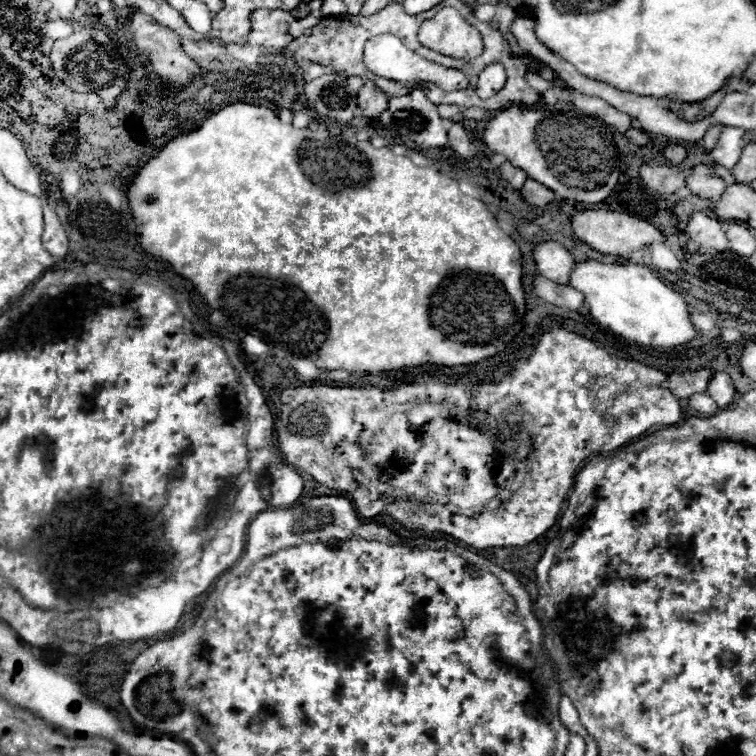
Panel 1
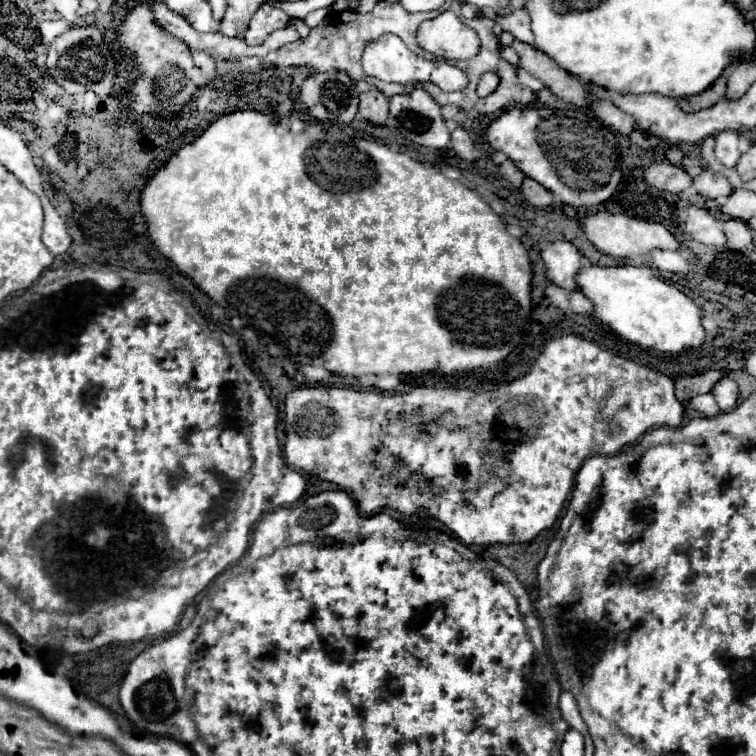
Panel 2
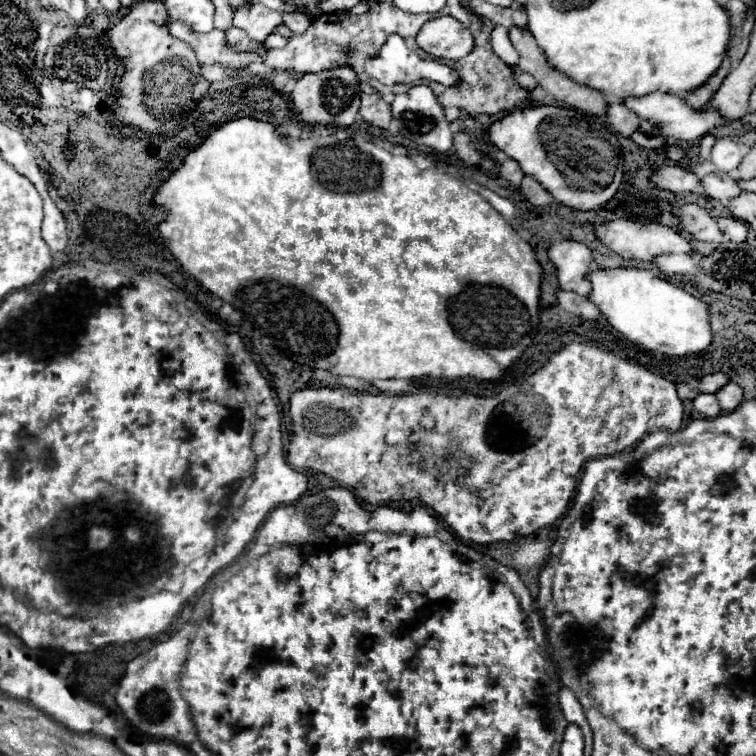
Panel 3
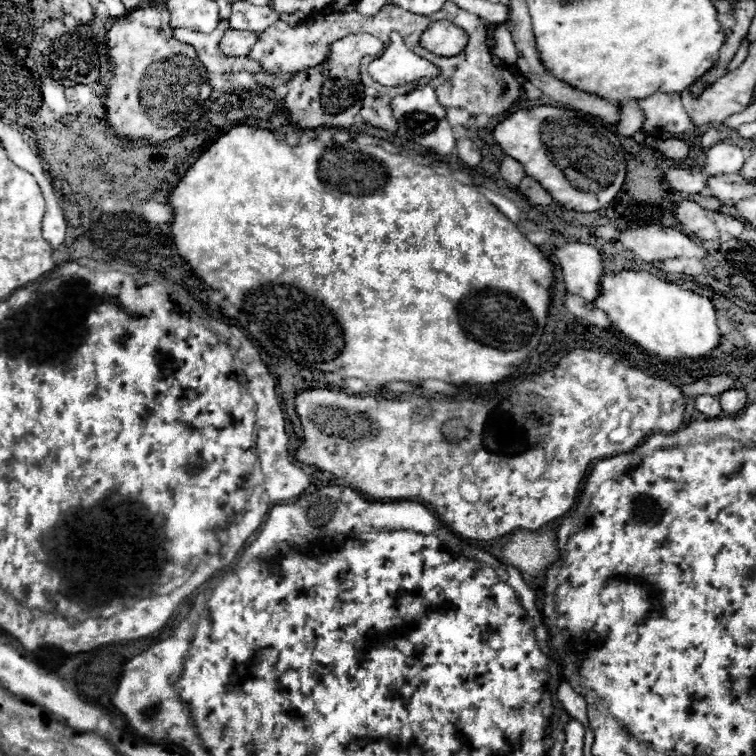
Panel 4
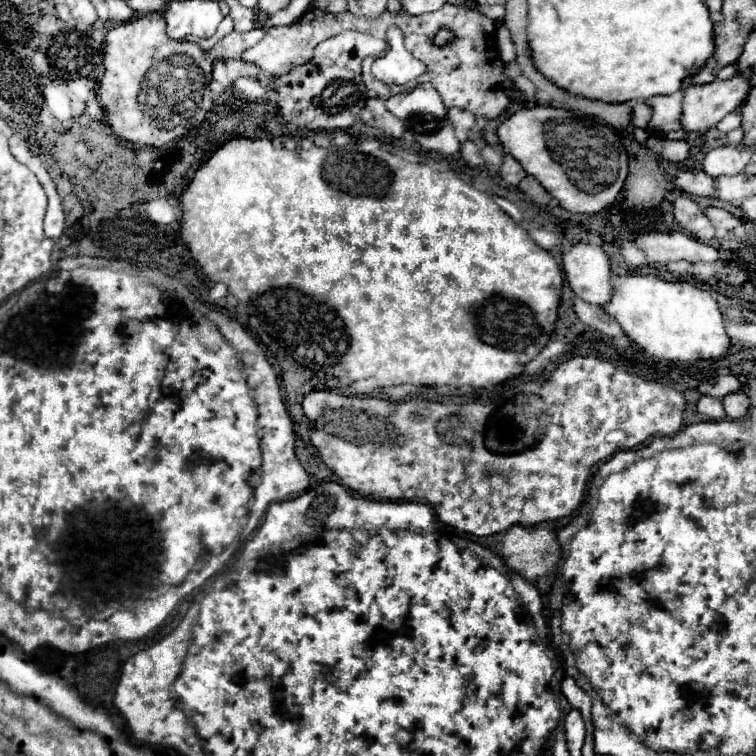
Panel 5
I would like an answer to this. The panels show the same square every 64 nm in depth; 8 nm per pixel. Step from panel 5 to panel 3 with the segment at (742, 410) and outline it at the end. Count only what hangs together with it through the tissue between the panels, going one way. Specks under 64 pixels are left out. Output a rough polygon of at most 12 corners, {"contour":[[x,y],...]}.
{"contour":[[730,382],[716,392],[722,410],[742,404],[744,390]]}

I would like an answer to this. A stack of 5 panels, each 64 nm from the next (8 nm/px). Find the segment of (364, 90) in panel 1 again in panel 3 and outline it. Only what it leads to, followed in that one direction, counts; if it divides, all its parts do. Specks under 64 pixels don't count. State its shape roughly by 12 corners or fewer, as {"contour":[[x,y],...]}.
{"contour":[[364,94],[360,116],[390,128],[390,104],[380,94]]}

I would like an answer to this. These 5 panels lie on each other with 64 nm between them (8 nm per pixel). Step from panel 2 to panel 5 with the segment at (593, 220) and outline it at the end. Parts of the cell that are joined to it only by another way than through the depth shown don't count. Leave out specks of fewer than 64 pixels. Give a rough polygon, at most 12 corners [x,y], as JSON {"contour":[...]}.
{"contour":[[682,232],[642,234],[636,246],[648,262],[710,264],[716,248]]}

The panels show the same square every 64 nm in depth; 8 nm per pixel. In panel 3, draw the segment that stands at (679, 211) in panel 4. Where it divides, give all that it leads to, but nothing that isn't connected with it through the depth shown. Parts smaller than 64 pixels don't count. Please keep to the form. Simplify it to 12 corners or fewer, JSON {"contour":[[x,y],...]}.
{"contour":[[684,204],[682,228],[700,242],[722,242],[716,218],[708,210]]}

